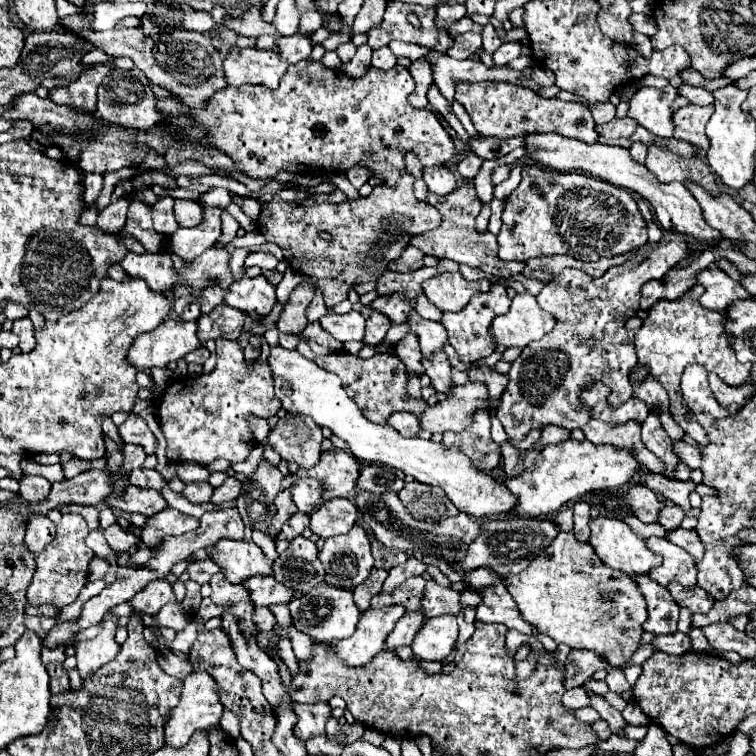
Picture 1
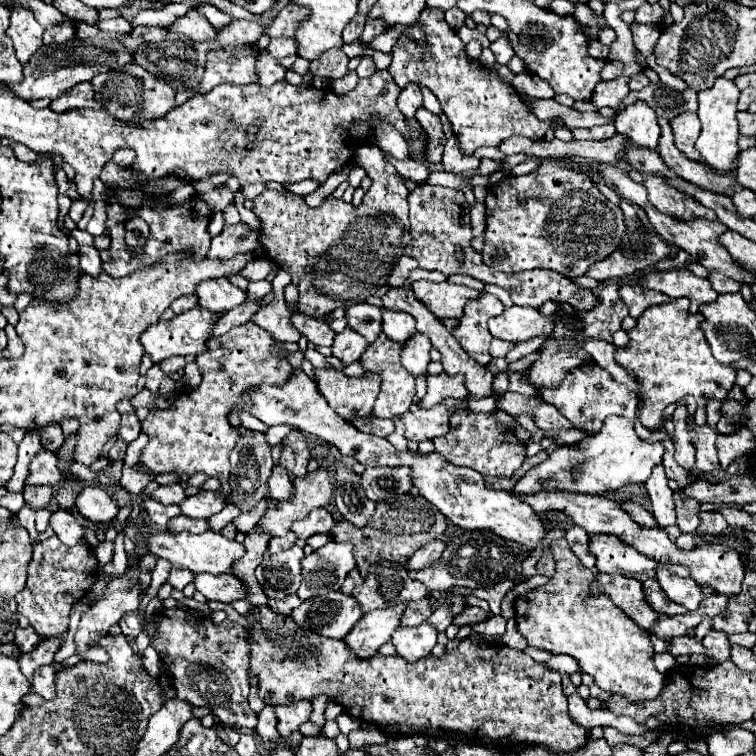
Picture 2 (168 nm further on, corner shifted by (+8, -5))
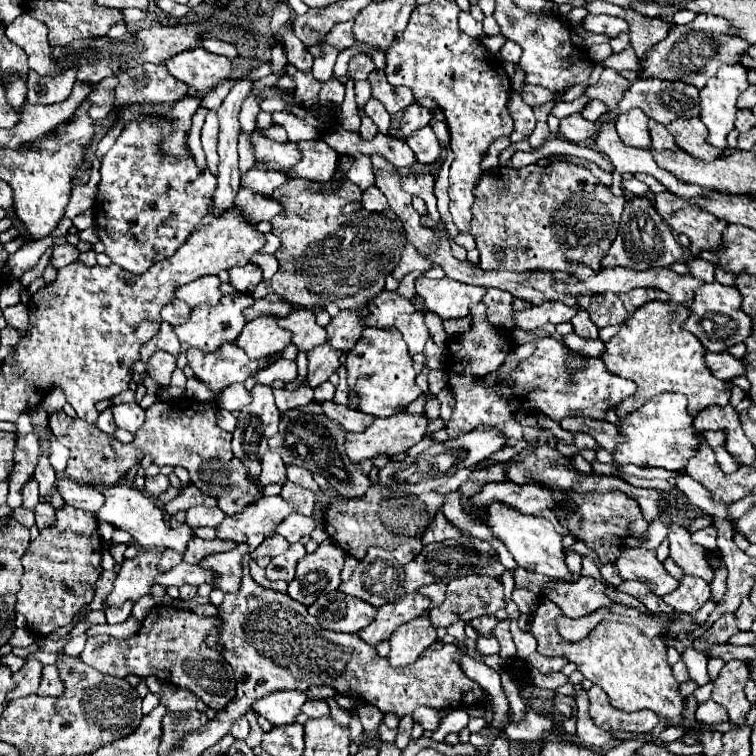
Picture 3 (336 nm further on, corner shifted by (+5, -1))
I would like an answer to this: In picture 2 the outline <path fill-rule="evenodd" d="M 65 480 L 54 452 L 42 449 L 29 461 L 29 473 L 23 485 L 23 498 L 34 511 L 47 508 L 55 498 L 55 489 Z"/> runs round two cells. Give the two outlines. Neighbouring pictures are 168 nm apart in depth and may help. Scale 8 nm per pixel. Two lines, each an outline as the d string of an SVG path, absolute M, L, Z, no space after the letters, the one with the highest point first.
M42 449L29 461L29 473L23 487L51 485L57 487L65 480L58 468L58 459L54 452Z
M34 485L23 487L23 498L34 511L47 508L55 498L56 487L51 485Z

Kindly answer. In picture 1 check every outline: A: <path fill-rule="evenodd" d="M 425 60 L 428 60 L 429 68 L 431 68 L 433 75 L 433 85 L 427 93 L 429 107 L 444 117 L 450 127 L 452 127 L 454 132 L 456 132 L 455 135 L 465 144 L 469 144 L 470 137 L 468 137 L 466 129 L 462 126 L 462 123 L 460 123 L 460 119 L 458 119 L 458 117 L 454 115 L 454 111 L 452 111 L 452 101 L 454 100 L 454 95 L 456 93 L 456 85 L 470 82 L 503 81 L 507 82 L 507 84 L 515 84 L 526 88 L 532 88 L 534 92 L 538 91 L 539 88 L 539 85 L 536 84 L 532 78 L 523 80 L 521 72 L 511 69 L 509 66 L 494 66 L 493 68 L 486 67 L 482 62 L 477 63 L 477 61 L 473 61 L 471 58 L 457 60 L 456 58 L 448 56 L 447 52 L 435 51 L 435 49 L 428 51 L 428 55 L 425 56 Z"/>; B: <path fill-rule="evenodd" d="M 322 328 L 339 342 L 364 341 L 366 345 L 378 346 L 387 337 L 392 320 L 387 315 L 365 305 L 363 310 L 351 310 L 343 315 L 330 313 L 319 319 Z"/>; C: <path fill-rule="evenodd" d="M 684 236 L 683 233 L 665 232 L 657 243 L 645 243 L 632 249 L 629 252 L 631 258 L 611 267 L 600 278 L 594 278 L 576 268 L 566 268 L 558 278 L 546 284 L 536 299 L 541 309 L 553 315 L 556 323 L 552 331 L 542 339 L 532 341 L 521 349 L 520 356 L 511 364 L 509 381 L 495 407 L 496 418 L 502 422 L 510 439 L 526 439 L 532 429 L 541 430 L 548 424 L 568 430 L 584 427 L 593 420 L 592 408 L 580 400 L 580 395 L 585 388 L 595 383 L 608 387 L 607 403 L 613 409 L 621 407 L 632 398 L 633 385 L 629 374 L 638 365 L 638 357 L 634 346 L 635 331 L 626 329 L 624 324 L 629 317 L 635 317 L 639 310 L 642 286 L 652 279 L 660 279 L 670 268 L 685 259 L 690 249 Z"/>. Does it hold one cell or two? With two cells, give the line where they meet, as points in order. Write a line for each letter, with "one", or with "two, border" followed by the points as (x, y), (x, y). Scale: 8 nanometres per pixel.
A: two, border (433, 84), (437, 86), (451, 103)
B: two, border (361, 311), (365, 323), (363, 340)
C: one

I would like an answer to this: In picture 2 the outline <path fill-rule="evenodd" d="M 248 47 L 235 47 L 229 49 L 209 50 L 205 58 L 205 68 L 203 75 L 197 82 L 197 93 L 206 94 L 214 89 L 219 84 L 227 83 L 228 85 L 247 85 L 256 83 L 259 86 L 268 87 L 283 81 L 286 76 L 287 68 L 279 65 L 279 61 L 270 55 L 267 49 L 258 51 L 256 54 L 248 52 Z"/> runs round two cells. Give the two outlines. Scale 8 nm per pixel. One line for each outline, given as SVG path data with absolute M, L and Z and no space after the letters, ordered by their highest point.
M248 47L209 50L203 75L197 82L197 93L206 94L219 84L247 85L257 82L255 54Z
M267 49L258 51L255 54L255 72L259 86L268 87L283 81L286 76L287 68L279 65L279 61L270 55Z

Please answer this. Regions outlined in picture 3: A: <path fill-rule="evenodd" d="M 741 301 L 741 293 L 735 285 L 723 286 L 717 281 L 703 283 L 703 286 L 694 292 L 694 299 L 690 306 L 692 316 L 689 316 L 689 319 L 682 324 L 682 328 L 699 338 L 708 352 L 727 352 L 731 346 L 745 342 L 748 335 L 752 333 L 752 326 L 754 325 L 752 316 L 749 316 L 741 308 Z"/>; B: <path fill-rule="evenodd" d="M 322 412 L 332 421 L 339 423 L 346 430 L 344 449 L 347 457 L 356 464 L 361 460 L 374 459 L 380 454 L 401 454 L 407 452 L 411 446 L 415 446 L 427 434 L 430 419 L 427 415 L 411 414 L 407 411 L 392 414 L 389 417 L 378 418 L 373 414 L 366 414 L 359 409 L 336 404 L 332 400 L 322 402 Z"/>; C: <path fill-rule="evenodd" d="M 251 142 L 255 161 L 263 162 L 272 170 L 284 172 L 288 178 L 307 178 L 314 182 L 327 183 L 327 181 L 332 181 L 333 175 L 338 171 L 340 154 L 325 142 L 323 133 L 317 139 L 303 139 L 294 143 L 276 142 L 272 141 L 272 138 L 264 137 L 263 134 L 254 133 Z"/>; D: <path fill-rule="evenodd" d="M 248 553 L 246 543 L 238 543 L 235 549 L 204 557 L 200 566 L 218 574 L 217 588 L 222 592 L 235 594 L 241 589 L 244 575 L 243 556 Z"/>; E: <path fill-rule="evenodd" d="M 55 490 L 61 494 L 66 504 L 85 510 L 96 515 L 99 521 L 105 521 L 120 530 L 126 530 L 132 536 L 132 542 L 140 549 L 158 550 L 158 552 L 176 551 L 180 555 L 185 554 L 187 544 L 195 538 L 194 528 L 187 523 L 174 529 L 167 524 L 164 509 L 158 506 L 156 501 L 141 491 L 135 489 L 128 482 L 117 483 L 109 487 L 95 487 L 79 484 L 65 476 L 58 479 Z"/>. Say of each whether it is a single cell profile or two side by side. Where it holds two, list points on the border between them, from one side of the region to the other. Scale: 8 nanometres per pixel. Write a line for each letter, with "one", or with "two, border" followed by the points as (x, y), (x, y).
A: one
B: two, border (376, 417), (365, 429), (346, 433)
C: two, border (295, 143), (300, 153), (300, 158), (289, 169), (288, 174)
D: one
E: two, border (98, 487), (97, 489), (103, 495), (104, 501), (96, 514)

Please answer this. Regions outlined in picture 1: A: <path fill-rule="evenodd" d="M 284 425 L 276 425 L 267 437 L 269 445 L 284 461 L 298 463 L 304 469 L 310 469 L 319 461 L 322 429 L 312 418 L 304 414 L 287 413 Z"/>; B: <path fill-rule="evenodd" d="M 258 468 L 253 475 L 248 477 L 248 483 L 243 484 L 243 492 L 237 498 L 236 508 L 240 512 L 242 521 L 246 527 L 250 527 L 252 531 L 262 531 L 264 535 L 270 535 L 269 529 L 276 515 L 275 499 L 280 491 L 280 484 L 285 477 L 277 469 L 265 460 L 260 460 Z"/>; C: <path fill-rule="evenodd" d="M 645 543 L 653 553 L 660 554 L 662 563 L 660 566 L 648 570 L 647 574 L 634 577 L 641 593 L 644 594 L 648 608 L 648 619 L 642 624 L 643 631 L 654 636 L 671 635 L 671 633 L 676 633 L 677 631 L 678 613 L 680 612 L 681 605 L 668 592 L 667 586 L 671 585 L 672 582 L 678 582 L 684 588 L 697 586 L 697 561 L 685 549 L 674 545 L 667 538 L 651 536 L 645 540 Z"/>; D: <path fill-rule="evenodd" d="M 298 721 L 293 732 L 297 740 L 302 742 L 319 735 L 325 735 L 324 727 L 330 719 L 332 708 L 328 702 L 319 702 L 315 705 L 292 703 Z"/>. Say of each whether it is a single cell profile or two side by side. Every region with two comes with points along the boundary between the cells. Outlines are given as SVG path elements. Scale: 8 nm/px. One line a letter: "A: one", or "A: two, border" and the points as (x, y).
A: one
B: one
C: two, border (645, 576), (652, 578), (666, 588)
D: one

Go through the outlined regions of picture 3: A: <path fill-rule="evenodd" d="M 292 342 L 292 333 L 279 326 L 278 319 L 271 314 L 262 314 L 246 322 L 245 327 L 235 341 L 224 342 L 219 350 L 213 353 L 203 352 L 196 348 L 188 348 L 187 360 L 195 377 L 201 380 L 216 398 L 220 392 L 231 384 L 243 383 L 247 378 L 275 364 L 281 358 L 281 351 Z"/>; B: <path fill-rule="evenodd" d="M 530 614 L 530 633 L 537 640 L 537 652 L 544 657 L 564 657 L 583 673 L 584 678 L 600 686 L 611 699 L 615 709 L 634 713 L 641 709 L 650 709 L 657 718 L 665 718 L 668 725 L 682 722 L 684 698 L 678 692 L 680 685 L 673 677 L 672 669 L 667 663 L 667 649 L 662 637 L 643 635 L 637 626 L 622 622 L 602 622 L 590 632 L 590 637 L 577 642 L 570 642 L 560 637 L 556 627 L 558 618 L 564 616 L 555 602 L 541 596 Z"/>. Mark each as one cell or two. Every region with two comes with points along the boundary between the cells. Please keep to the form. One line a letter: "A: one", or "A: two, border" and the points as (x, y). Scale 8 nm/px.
A: two, border (234, 341), (252, 359), (257, 359), (273, 352), (280, 353)
B: one

